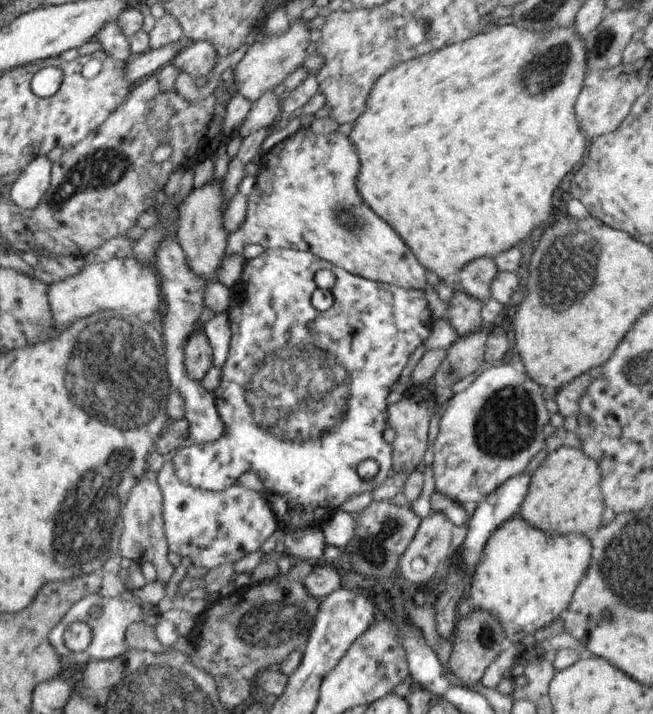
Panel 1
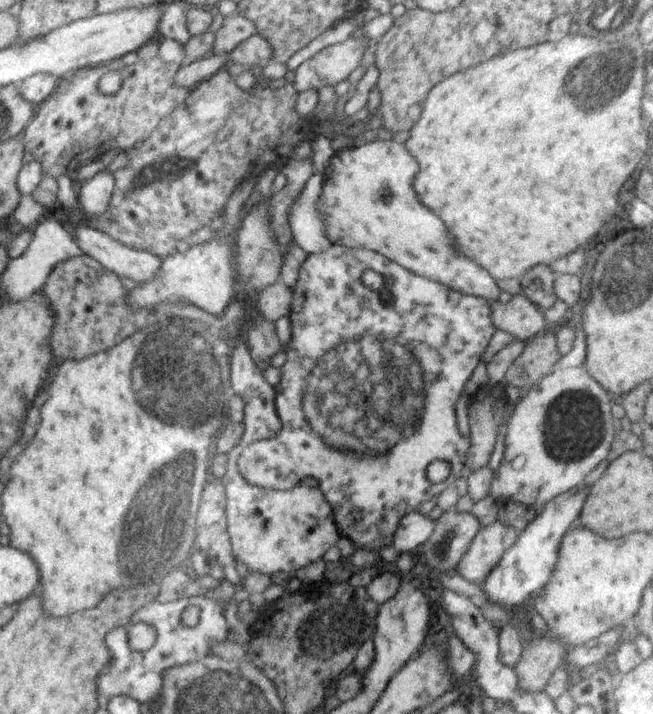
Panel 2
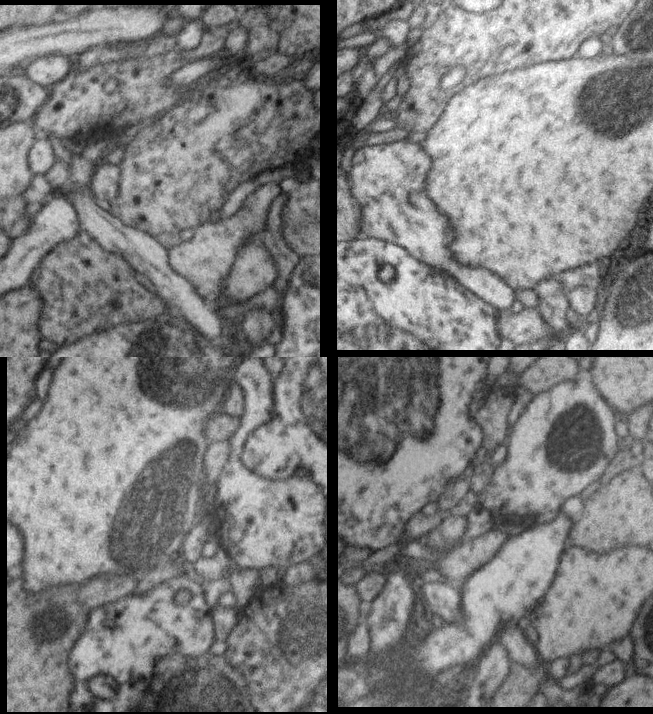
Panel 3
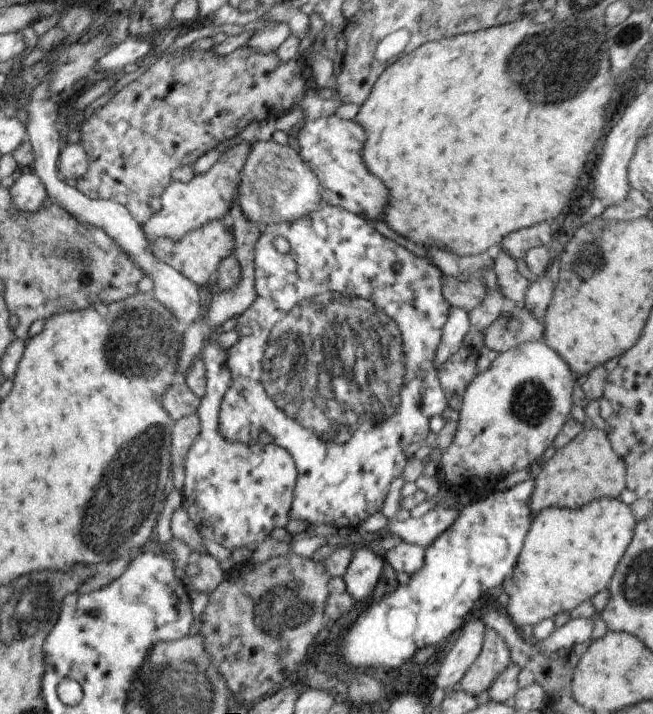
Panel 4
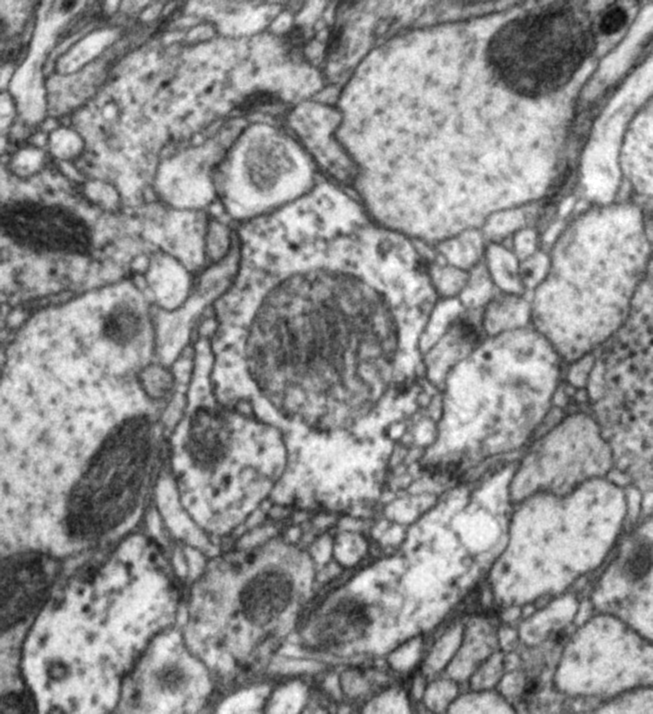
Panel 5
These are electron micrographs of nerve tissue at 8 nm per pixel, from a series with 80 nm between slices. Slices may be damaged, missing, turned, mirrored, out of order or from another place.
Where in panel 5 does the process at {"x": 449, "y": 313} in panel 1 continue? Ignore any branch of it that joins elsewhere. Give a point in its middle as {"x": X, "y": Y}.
{"x": 449, "y": 281}

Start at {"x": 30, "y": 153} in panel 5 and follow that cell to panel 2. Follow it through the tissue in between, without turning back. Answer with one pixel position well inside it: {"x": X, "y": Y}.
{"x": 54, "y": 242}

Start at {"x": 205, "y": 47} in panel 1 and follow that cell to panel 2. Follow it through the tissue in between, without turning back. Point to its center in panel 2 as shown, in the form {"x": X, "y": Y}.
{"x": 256, "y": 51}

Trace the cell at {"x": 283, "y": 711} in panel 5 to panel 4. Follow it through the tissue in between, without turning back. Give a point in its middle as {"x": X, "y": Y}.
{"x": 309, "y": 711}

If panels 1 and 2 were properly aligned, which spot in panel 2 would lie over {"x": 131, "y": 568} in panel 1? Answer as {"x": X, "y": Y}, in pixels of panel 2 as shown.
{"x": 198, "y": 568}

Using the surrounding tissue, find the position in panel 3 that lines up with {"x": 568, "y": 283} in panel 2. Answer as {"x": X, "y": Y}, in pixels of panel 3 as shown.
{"x": 585, "y": 292}

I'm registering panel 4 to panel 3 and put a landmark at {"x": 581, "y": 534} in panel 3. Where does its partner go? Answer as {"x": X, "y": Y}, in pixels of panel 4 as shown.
{"x": 550, "y": 492}

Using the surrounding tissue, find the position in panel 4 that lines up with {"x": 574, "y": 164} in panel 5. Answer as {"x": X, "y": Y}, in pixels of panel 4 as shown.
{"x": 583, "y": 183}

